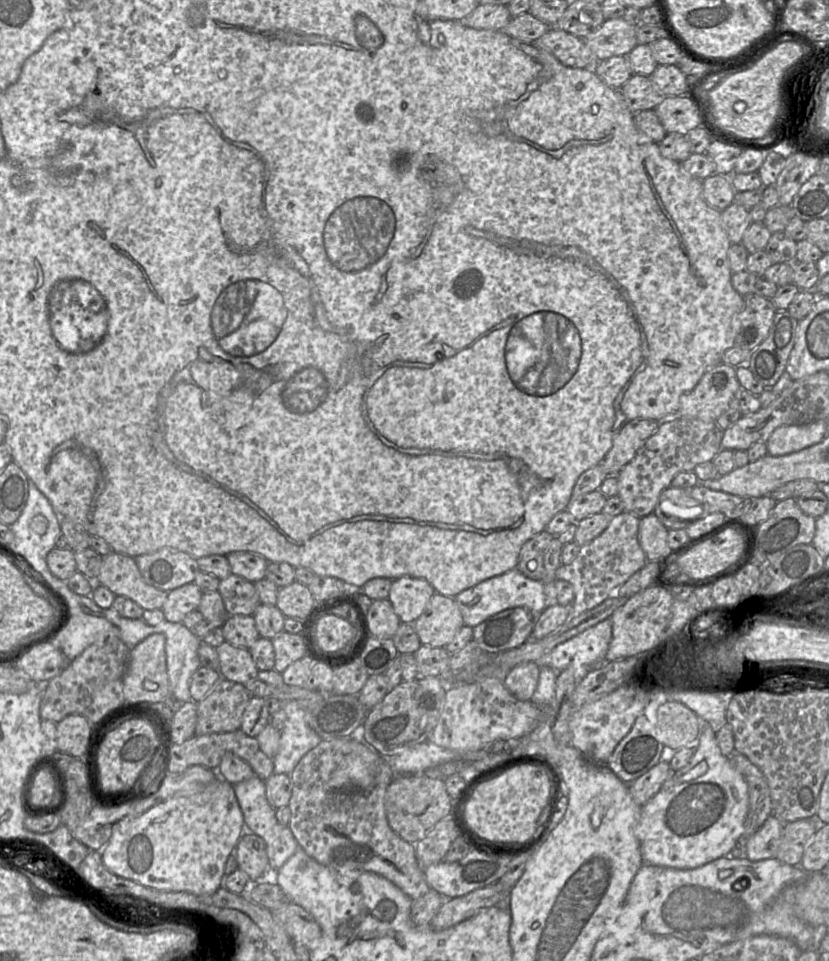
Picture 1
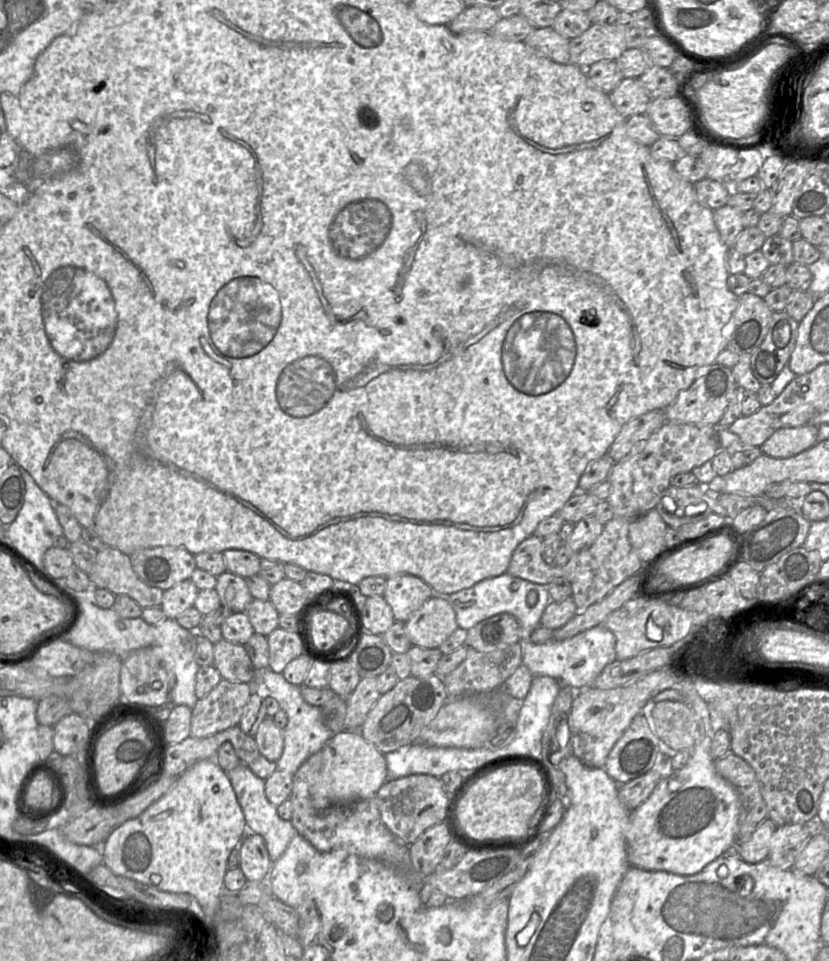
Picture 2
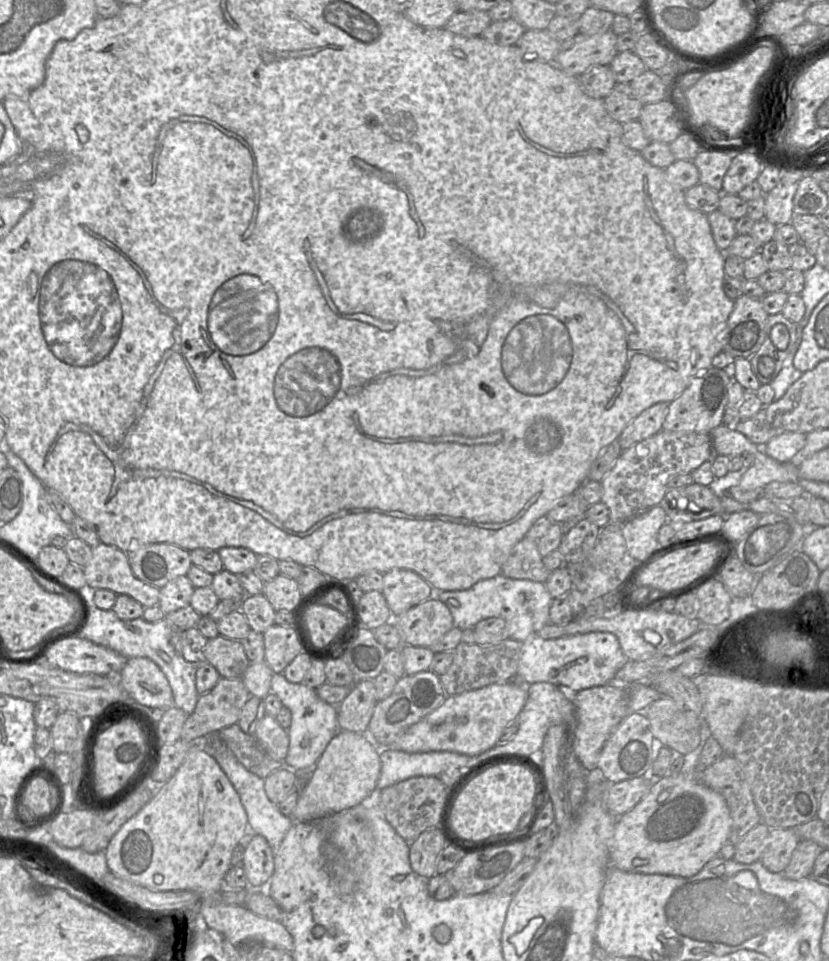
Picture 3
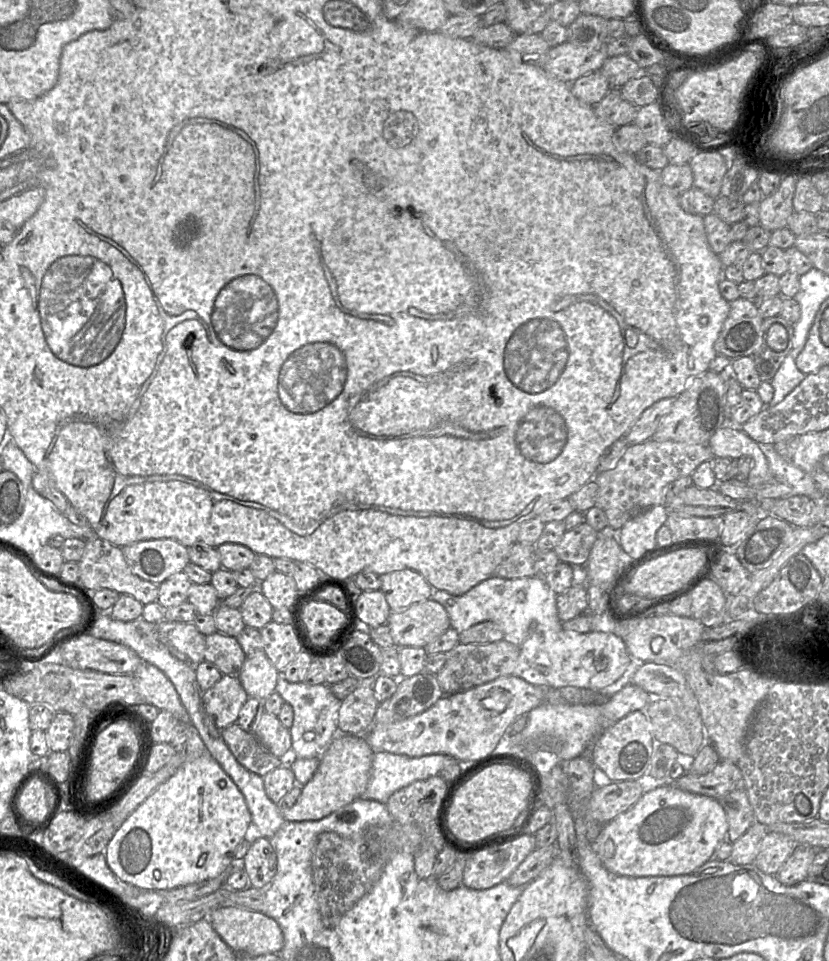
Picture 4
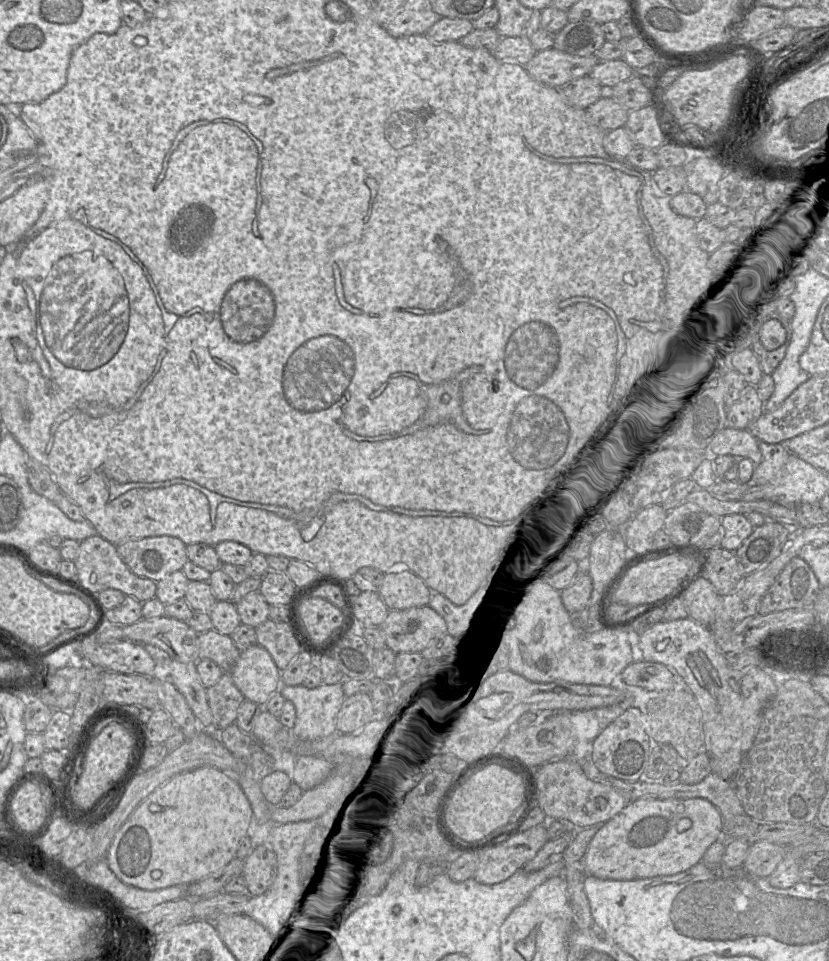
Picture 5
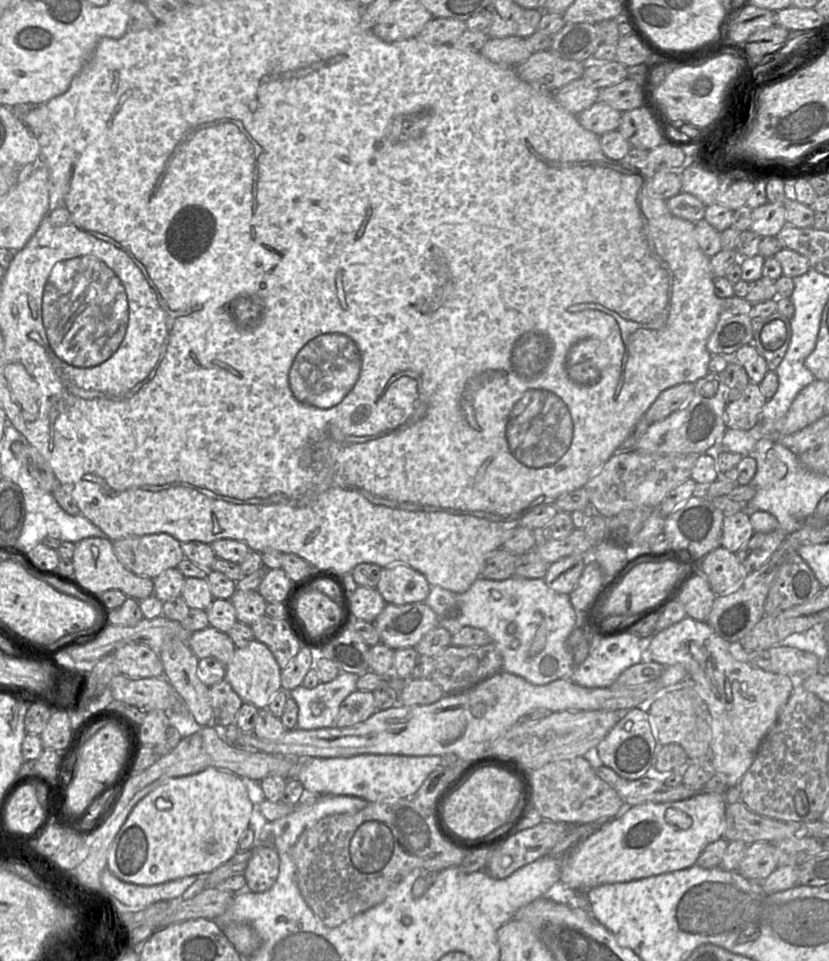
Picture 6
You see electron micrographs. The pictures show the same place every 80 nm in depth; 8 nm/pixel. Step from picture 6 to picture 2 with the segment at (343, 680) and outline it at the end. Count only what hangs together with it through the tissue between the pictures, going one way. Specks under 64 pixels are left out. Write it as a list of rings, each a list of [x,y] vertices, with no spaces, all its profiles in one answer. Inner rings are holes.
[[[270,668],[255,669],[258,681],[256,690],[262,690],[277,700],[279,706],[287,714],[287,725],[283,729],[284,747],[281,757],[276,761],[277,770],[294,775],[298,768],[314,753],[321,751],[333,733],[322,722],[320,707],[308,704],[302,697],[300,686],[289,683],[282,675]]]

